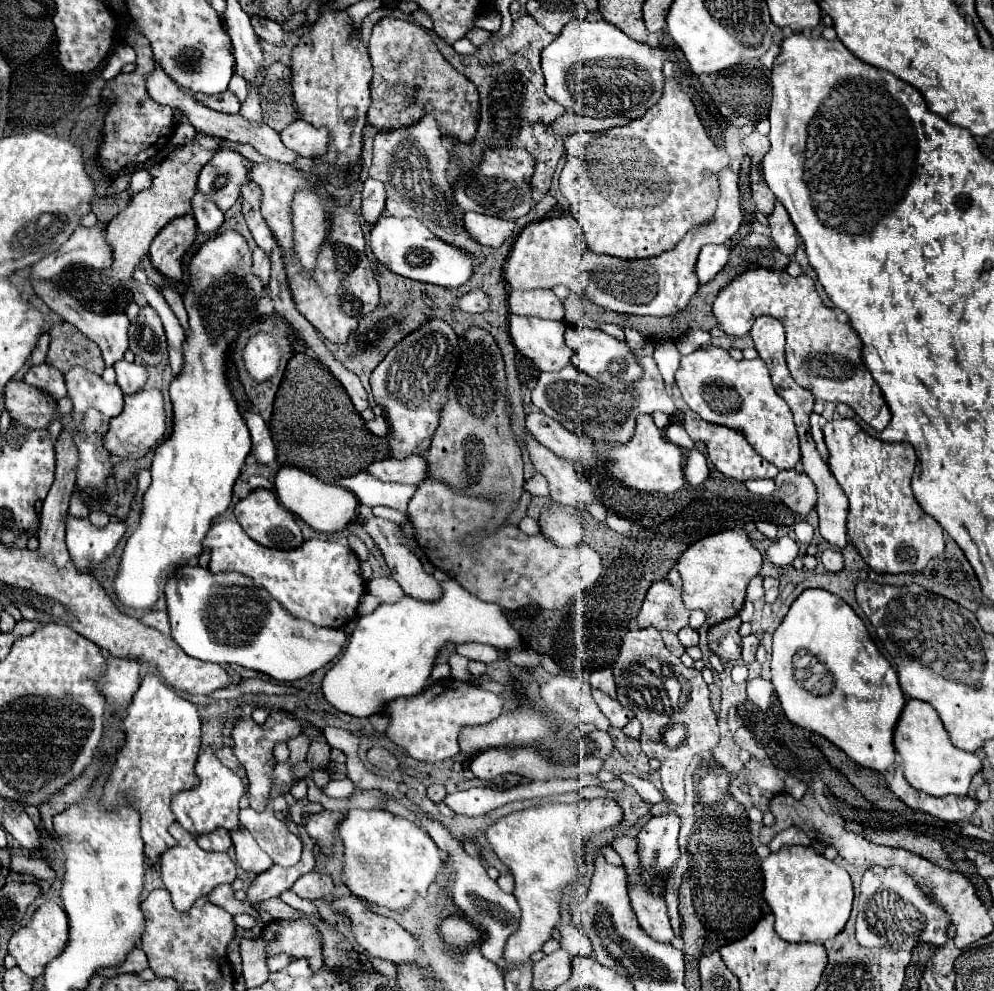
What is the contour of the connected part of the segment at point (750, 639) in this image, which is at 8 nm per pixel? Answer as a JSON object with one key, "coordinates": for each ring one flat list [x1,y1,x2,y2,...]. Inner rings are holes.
{"coordinates":[[755,635,743,637,743,655,741,655,741,659,743,659,745,663,753,663,753,661,755,661,757,645,759,645,759,639,757,639]]}

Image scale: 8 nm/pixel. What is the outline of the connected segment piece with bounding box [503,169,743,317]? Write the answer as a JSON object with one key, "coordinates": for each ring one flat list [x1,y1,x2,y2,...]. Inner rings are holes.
{"coordinates":[[731,169,721,171,719,187,721,195,715,215,705,225,689,229,689,233,671,251,649,259,619,259,589,251,581,227,573,215,529,223,517,237,511,257,505,263,505,281,517,291,553,289,555,285,565,285,571,293,585,295,595,305,617,313,653,317,673,315,681,311,699,289,695,261,701,247,707,243,725,243,739,231,743,219,739,176]]}

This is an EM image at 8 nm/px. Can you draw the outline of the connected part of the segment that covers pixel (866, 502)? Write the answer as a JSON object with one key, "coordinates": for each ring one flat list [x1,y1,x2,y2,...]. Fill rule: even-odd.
{"coordinates":[[853,419,829,421,823,433,829,449,829,469,849,501,847,535,851,545,877,573,923,571,933,557,943,553,945,535,941,525,915,503,911,491,915,449,909,443,887,443,871,437]]}

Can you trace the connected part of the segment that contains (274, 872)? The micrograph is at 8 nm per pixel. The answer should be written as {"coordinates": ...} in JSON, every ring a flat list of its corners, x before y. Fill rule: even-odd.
{"coordinates":[[307,814,302,815,302,820,298,826,299,836,301,840,311,840,309,845,303,847,303,855,301,855,301,861,293,867,279,867,279,865,273,865,271,869,267,869,265,873,259,873,253,883,249,885,247,889,247,901,267,901,271,897,279,897,281,893,285,893,287,889,291,889,291,885,305,873,313,871,315,867,315,857,311,853,313,849,314,841,309,837,305,829,305,819]]}

